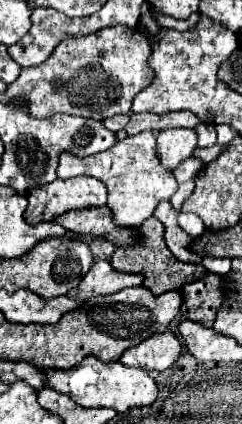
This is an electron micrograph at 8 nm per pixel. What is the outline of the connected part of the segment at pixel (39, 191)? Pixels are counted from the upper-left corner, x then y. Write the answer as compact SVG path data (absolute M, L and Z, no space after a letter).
M73 177L69 181L52 181L36 186L27 197L25 221L31 225L51 221L67 211L101 207L107 203L105 185L93 177Z

